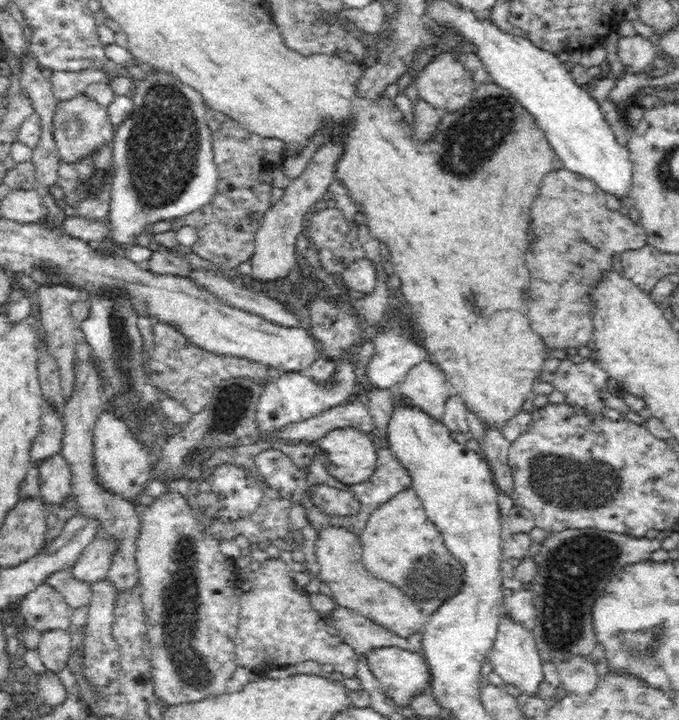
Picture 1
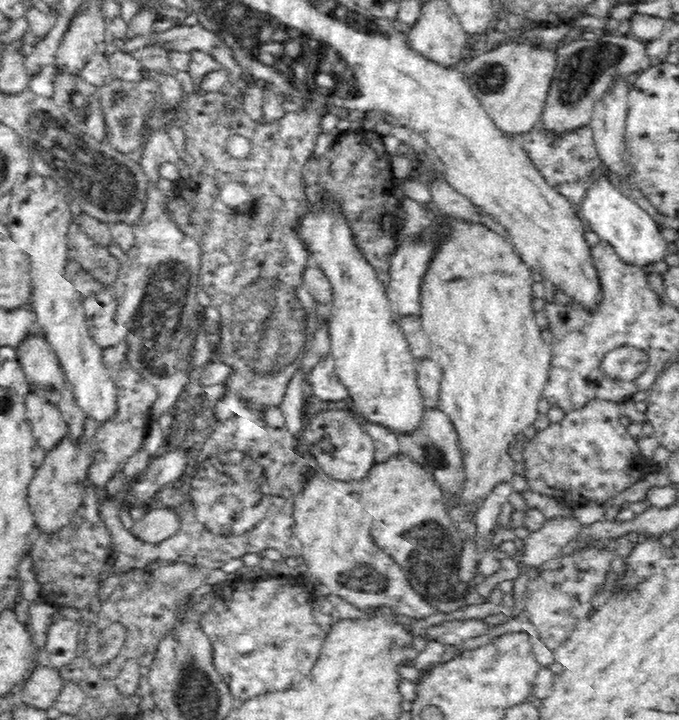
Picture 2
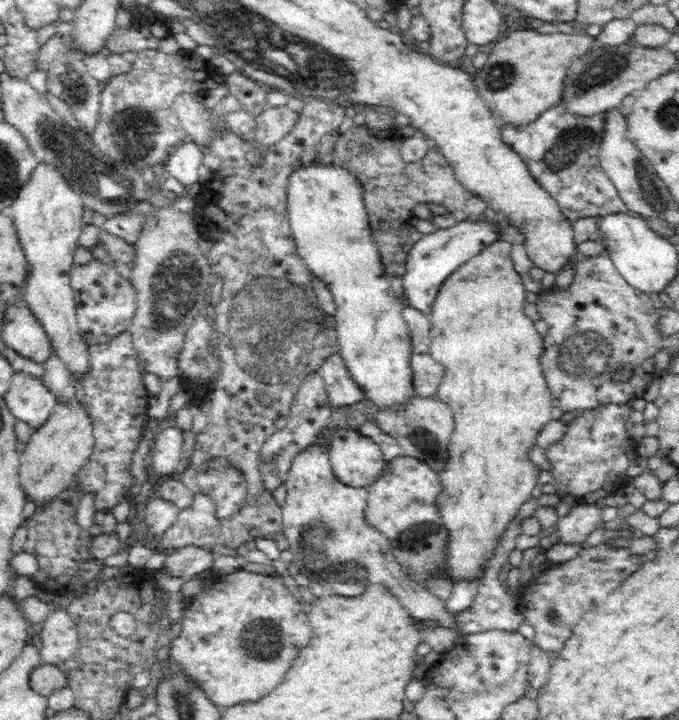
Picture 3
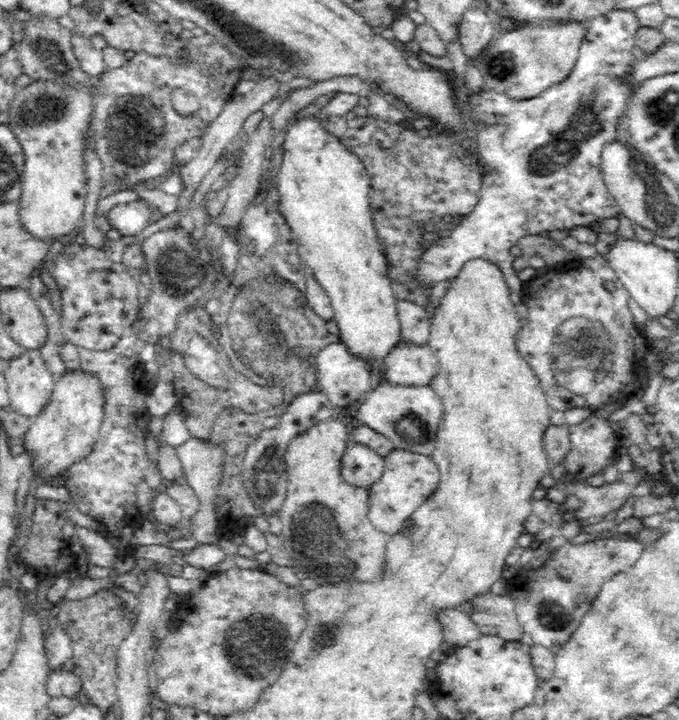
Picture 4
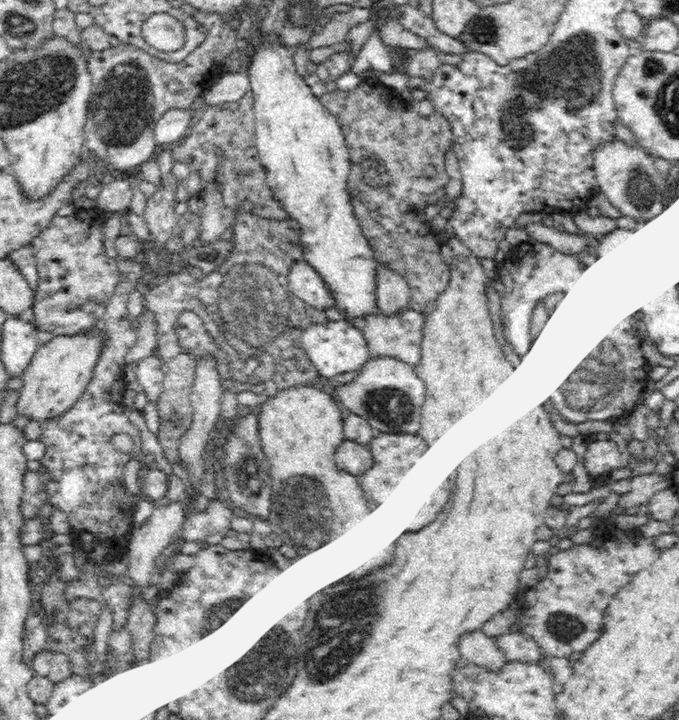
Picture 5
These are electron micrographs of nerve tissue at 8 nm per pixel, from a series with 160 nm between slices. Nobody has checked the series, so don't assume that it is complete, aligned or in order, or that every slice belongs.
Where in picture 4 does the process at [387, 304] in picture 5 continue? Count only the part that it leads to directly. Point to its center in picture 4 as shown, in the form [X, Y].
[416, 324]

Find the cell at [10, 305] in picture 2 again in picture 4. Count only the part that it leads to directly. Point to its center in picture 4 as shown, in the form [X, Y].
[13, 255]

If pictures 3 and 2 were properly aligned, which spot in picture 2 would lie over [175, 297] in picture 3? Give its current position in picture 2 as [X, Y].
[166, 290]

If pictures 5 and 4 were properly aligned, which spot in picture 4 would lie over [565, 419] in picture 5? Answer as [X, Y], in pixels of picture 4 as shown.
[552, 403]

